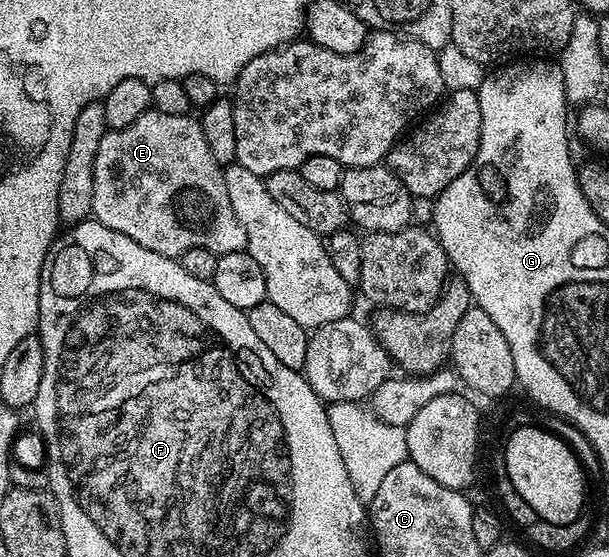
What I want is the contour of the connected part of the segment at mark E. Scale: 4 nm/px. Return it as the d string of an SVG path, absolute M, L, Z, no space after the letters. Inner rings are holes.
M150 109L126 128L106 130L94 156L91 217L167 258L179 259L194 248L219 256L244 250L247 244L246 232L227 196L224 171L210 156L199 121L188 114L166 116L166 112Z

